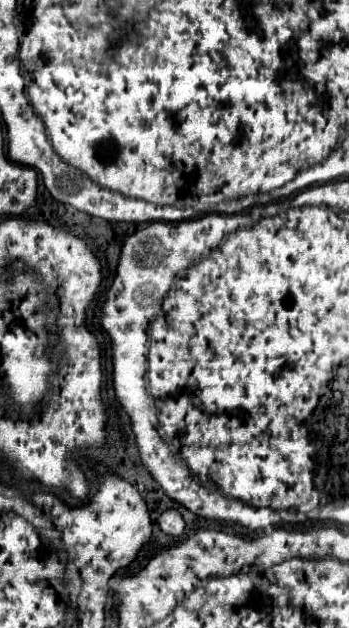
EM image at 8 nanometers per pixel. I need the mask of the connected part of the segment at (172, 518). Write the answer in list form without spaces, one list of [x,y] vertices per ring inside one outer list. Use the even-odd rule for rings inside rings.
[[[166,509],[159,517],[158,524],[168,535],[180,535],[184,531],[184,519],[176,509]]]

